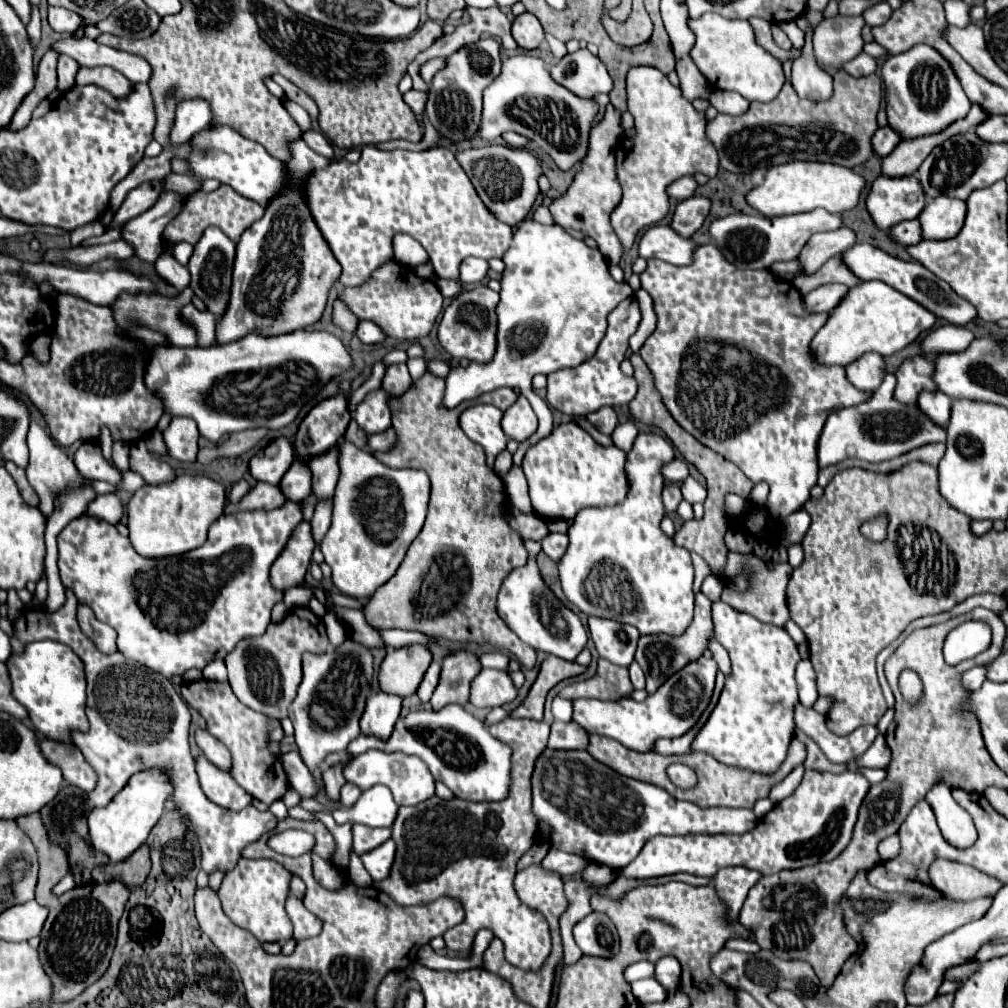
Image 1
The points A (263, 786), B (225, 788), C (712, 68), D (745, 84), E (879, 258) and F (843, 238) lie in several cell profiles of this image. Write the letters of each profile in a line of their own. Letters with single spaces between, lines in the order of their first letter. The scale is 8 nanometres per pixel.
A
B
C D
E
F

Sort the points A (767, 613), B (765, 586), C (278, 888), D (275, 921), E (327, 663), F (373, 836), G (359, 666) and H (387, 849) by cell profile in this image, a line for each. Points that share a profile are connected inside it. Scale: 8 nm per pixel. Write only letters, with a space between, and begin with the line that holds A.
A B
C D
E G
F
H

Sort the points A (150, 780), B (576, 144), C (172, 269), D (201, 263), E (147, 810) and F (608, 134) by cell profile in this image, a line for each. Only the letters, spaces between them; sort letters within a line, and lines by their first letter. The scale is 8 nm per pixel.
A E
B
C
D
F

